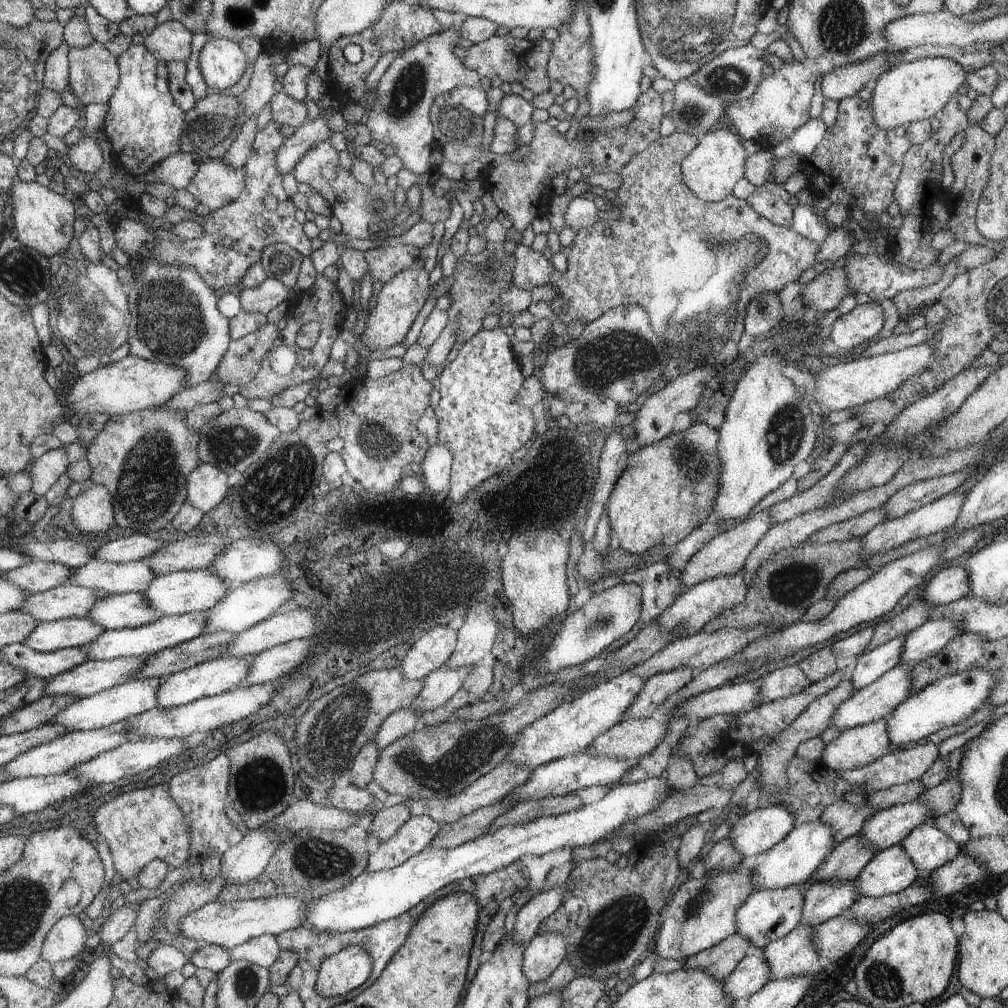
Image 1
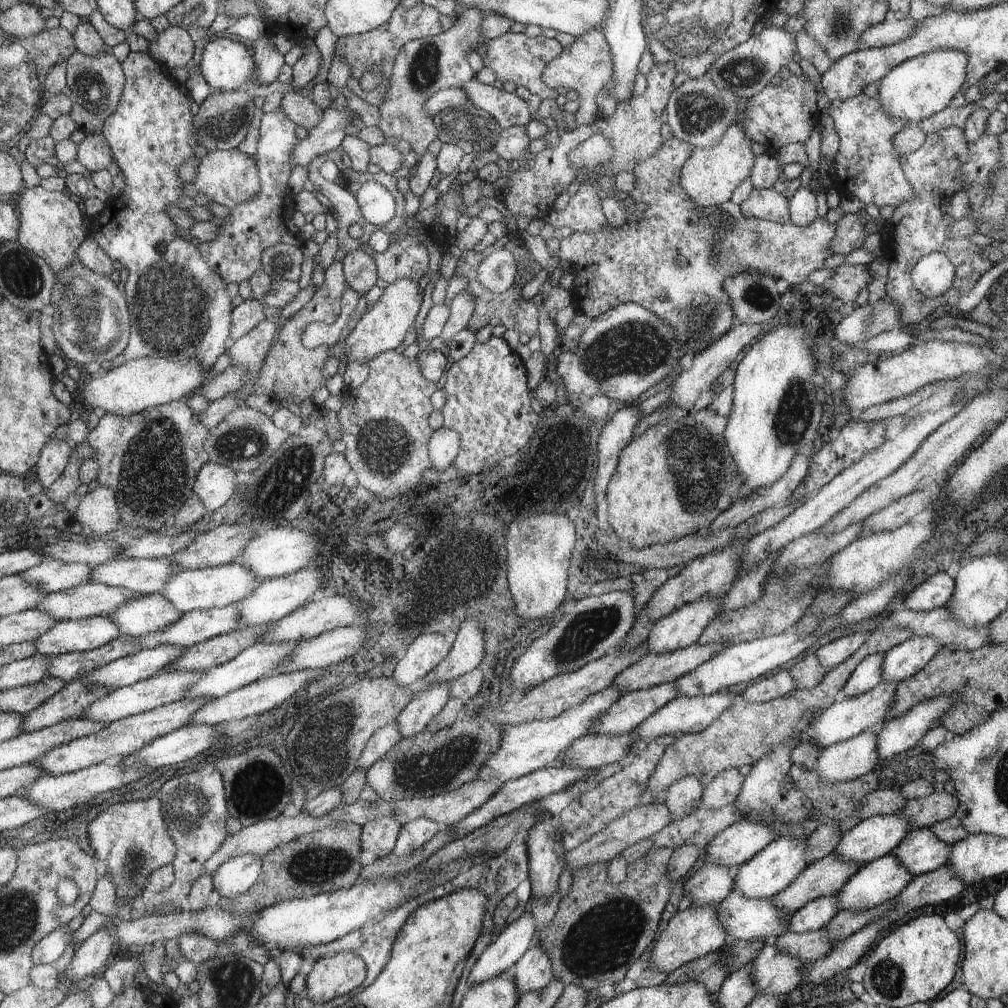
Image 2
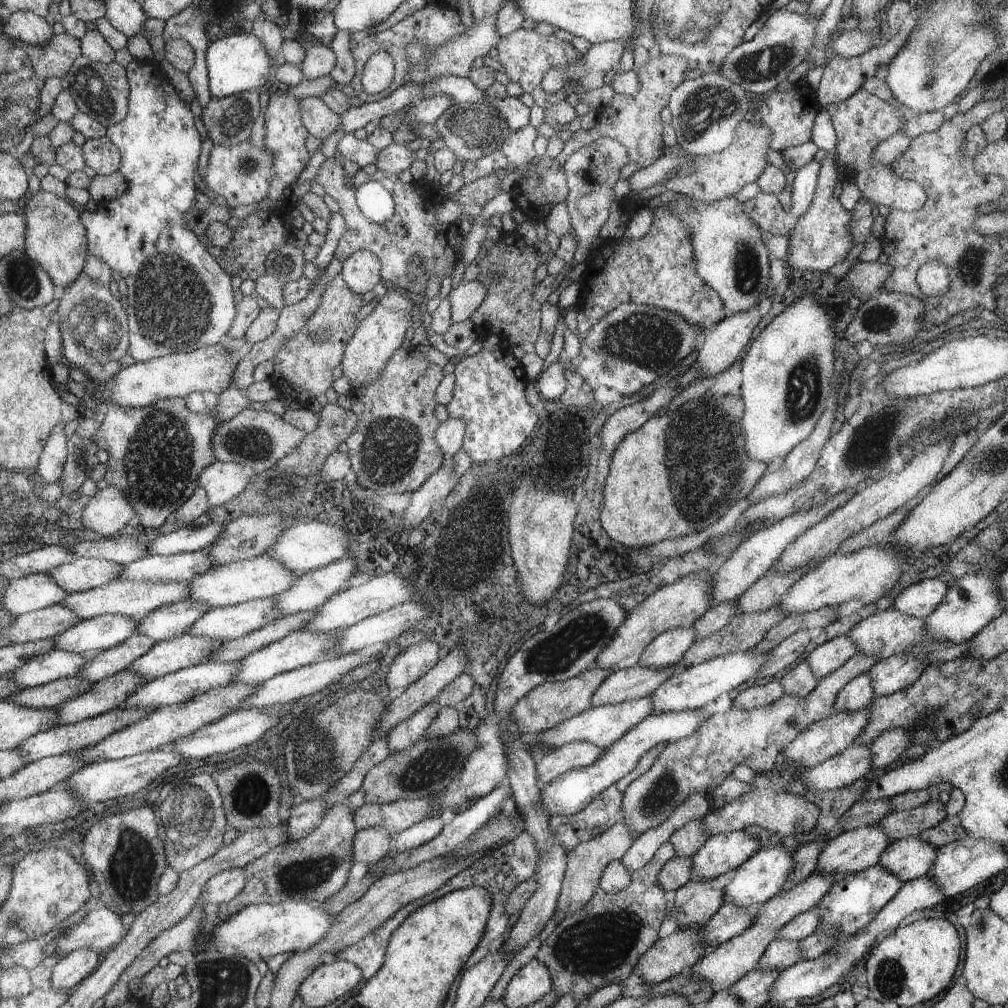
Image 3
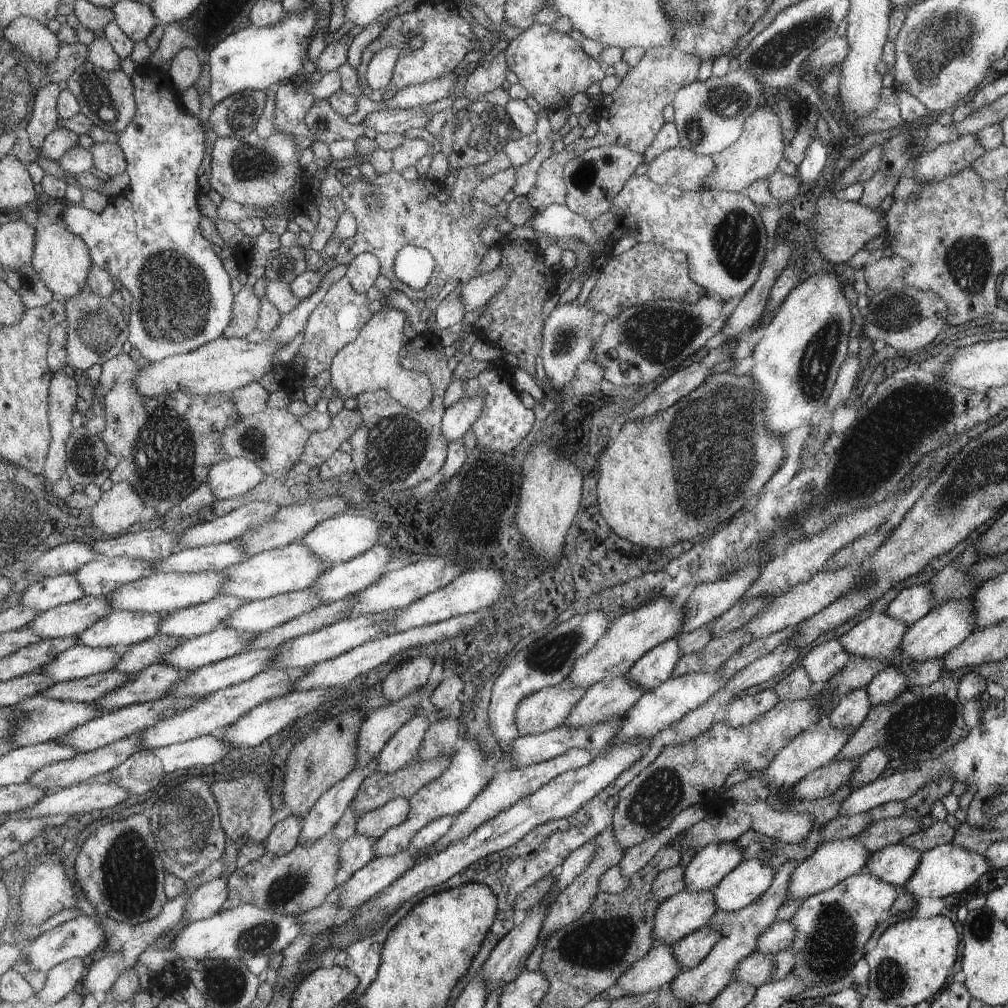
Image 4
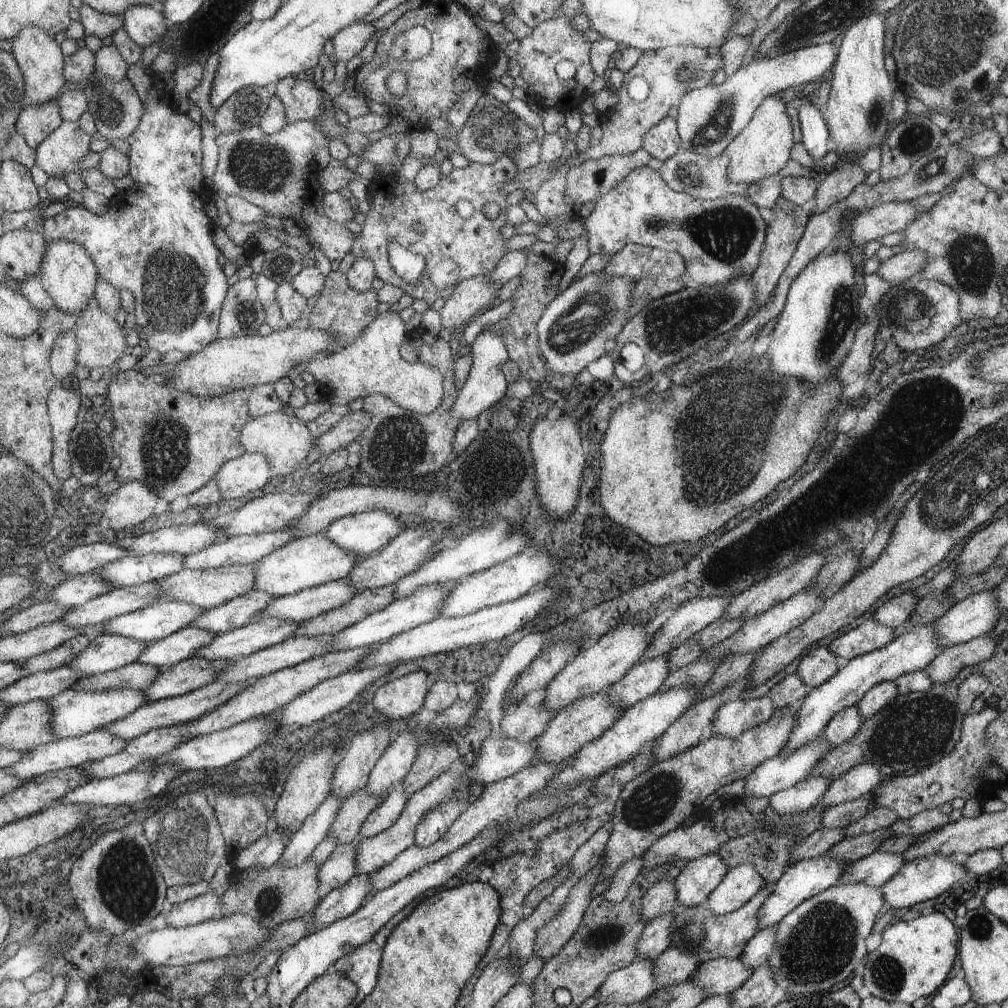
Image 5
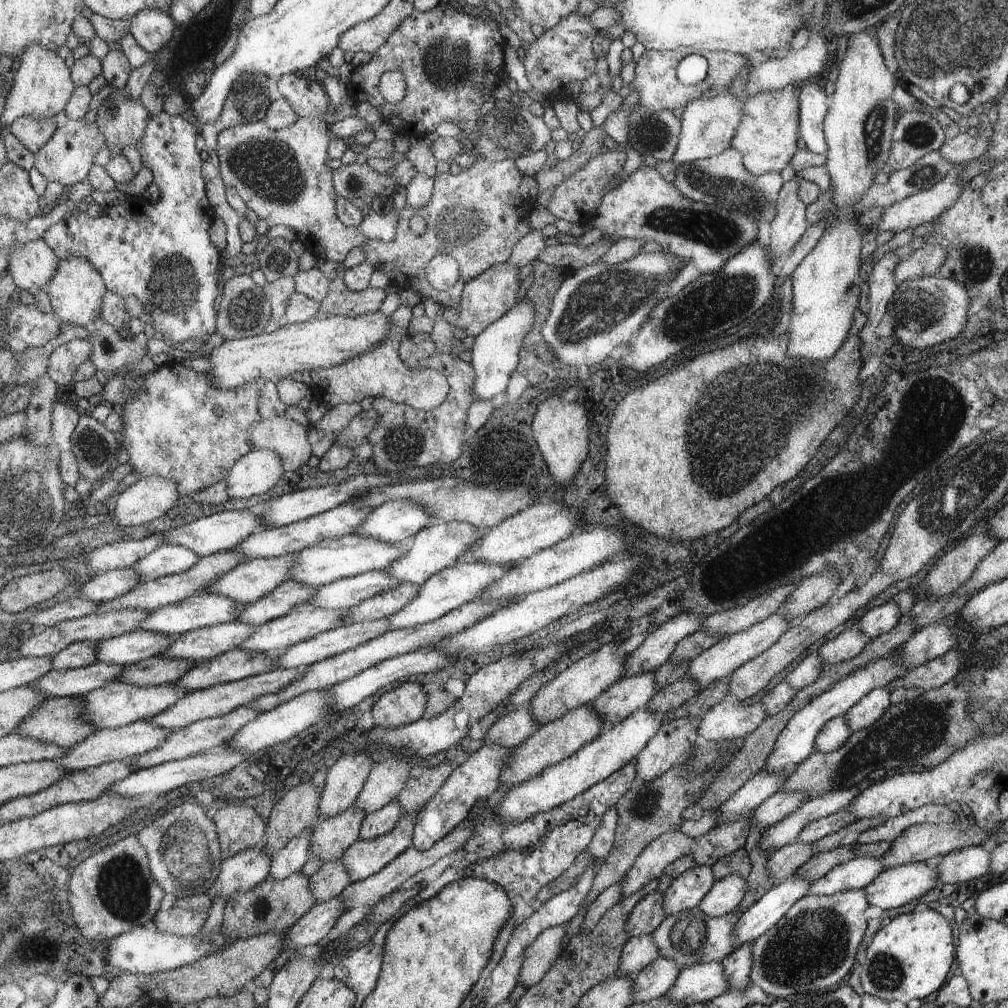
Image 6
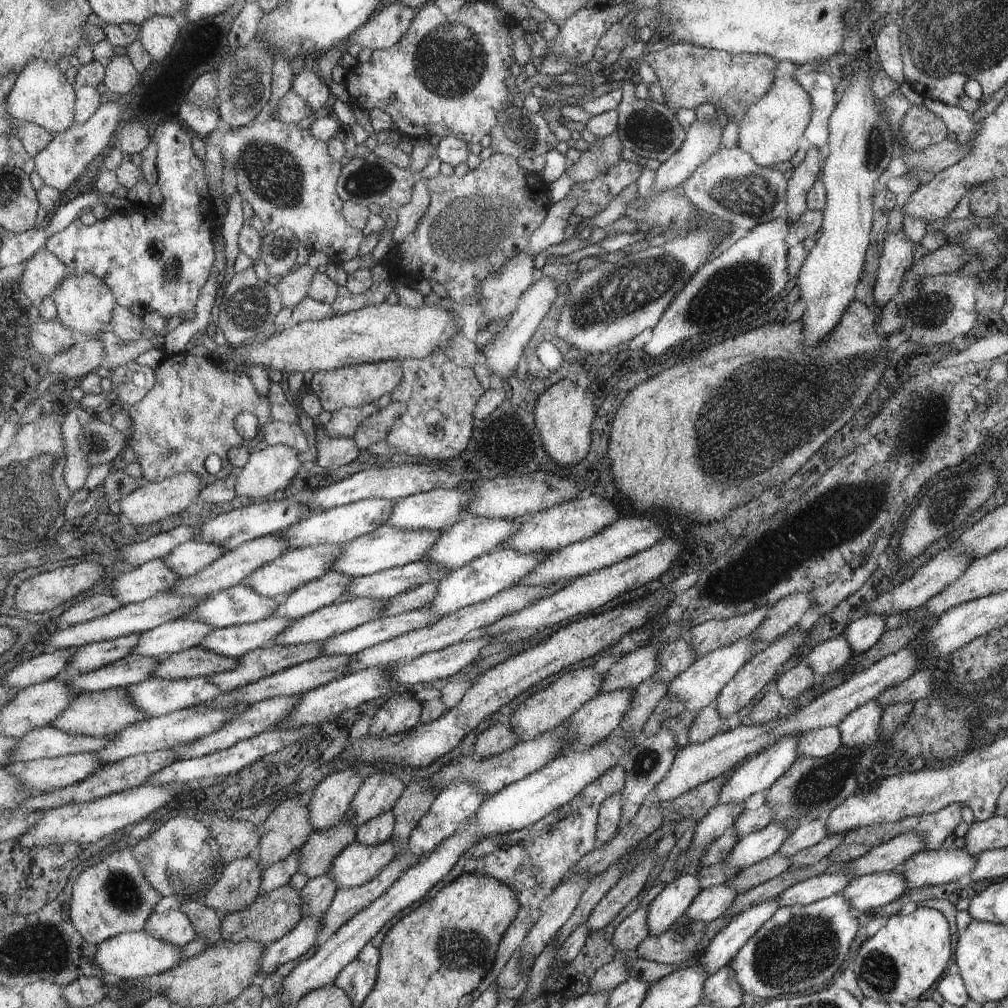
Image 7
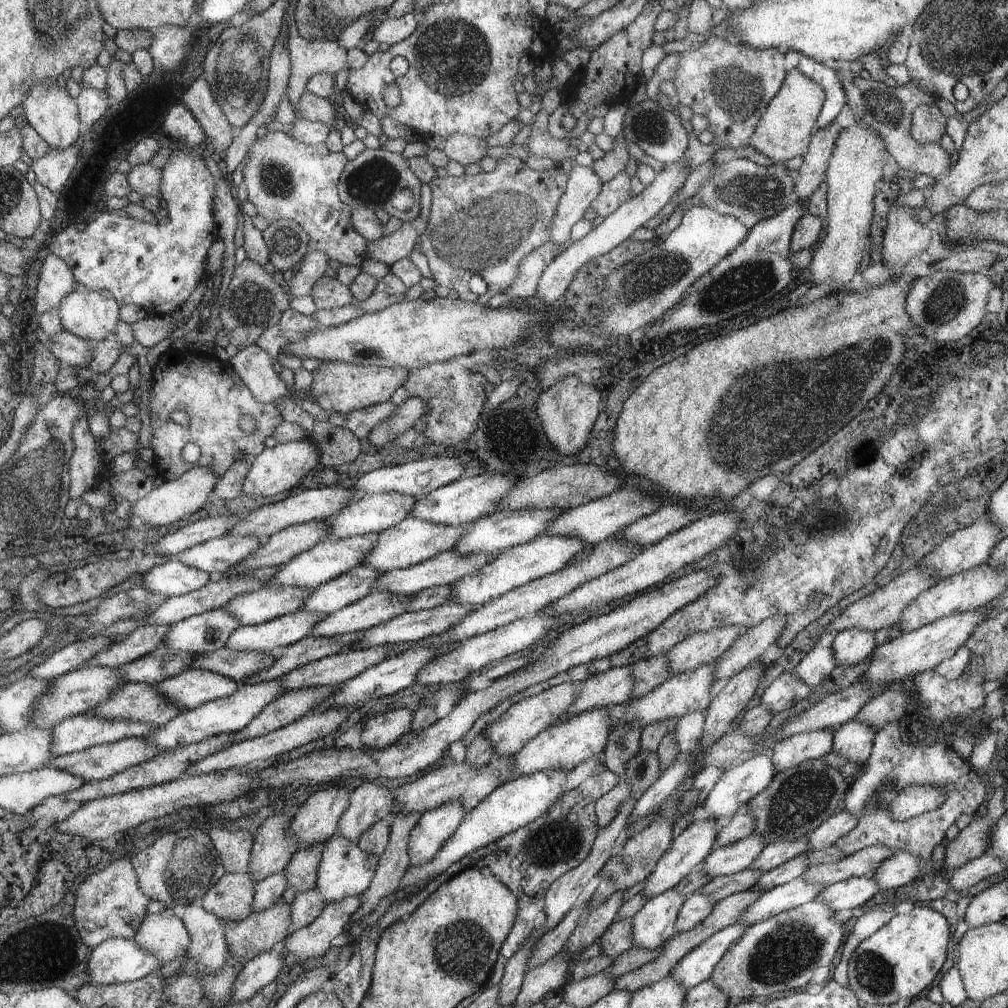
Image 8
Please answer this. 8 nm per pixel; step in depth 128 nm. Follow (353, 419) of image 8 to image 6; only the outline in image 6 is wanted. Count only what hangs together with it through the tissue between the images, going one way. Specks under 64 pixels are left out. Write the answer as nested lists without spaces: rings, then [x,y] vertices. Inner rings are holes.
[[[340,403],[328,407],[327,412],[320,421],[310,424],[309,440],[312,442],[313,455],[322,458],[328,449],[336,443],[340,432],[362,412],[360,403]]]

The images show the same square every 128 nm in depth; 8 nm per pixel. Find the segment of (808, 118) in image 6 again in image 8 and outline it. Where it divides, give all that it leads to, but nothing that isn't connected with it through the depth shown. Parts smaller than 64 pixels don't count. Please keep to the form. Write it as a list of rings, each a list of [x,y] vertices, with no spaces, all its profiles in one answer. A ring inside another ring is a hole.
[[[805,55],[800,58],[797,68],[800,68],[808,77],[812,77],[825,89],[826,102],[822,107],[820,118],[817,120],[817,128],[830,126],[832,122],[835,122],[836,116],[840,114],[844,104],[847,103],[838,72],[830,66],[826,66],[824,62],[818,62],[818,60]]]

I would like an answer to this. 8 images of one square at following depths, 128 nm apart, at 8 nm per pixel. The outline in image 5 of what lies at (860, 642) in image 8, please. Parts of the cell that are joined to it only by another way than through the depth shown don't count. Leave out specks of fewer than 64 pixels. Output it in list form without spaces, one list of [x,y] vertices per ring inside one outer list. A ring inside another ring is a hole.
[[[912,591],[900,593],[899,596],[893,597],[885,604],[882,604],[872,616],[874,622],[880,622],[882,626],[895,629],[900,624],[905,624],[914,612],[914,606],[918,602]]]

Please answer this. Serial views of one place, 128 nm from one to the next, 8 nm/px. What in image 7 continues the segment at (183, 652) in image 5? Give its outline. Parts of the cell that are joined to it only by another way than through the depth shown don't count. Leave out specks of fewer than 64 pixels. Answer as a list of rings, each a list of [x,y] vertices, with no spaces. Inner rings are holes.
[[[267,618],[260,622],[229,627],[218,627],[200,643],[200,648],[221,653],[222,656],[238,658],[250,650],[266,647],[270,640],[286,630],[293,620],[288,618]]]

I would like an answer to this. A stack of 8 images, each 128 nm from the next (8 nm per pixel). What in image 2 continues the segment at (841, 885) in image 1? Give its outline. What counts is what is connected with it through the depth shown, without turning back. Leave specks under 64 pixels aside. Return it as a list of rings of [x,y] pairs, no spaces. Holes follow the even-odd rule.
[[[834,895],[816,898],[792,914],[786,931],[805,933],[822,929],[838,914],[839,910],[838,900]]]

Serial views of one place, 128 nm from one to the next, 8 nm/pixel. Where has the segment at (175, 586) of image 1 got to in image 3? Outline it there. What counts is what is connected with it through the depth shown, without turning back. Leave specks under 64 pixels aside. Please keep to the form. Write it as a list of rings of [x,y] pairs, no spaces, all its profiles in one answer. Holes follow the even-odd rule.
[[[262,553],[253,559],[210,568],[204,574],[198,574],[187,582],[193,585],[193,595],[190,596],[192,601],[202,602],[212,607],[226,607],[276,596],[288,590],[296,579],[297,574],[294,574],[292,569],[286,568],[286,564],[282,564],[280,560],[274,560],[274,556]]]

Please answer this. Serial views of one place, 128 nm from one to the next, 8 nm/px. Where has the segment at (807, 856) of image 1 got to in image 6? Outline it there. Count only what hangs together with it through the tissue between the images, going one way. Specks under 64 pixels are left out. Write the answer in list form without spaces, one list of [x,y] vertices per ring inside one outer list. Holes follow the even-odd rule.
[[[731,874],[714,883],[709,894],[697,905],[698,910],[702,910],[710,918],[728,915],[740,904],[746,891],[748,891],[746,878]]]

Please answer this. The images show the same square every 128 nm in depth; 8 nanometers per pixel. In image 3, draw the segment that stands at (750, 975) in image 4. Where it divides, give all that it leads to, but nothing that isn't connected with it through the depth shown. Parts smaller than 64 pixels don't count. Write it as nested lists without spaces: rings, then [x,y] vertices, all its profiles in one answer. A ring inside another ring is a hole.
[[[777,937],[767,947],[756,967],[761,967],[764,970],[777,969],[782,972],[802,960],[802,952],[798,941]]]

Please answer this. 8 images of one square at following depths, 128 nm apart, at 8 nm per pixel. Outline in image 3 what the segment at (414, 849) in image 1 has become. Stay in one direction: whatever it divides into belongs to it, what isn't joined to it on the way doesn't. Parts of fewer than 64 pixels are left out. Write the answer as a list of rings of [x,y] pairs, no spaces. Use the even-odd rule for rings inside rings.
[[[431,815],[422,822],[399,832],[393,837],[391,852],[404,852],[404,850],[412,850],[412,848],[421,847],[429,840],[436,838],[442,832],[446,824],[440,816]]]

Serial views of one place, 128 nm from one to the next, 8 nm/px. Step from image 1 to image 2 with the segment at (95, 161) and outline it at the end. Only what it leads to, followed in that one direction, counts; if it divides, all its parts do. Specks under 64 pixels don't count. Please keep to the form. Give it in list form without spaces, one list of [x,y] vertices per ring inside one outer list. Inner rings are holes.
[[[101,134],[86,135],[78,145],[77,161],[91,173],[108,170],[108,165],[113,161],[112,153],[113,150],[105,136]]]

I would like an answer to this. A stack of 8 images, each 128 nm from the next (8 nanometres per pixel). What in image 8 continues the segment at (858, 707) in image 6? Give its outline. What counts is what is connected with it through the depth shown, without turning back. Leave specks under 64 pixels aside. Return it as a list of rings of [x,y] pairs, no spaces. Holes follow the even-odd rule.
[[[846,721],[833,734],[832,753],[838,753],[862,768],[869,759],[874,742],[874,730],[866,722]]]

